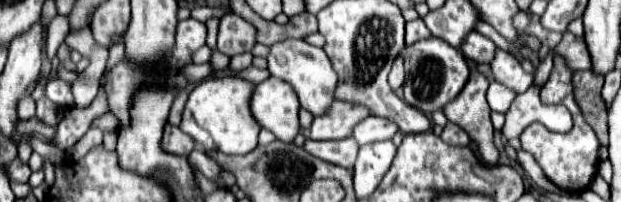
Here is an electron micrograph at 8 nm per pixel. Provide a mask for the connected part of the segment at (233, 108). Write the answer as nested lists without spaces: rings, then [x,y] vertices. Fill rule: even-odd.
[[[211,76],[201,80],[191,92],[179,128],[189,134],[205,152],[221,150],[227,156],[245,156],[257,146],[259,126],[249,112],[253,84],[237,76]]]

